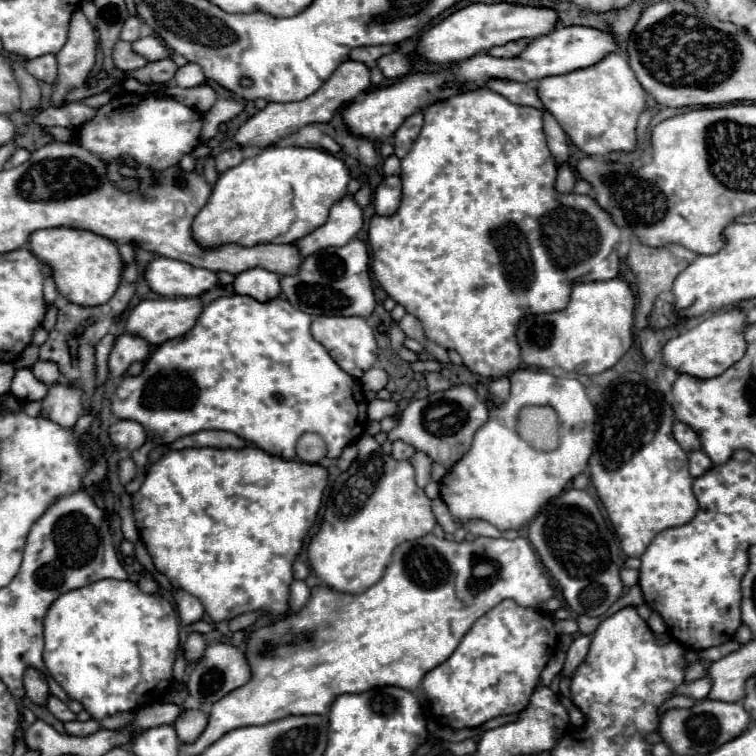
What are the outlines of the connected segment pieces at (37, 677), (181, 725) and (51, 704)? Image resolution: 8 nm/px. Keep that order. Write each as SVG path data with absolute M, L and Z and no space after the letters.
M27 669L23 683L25 683L27 697L37 705L45 705L45 701L49 697L49 687L47 687L47 679L43 673L37 669Z
M191 711L191 713L195 713L195 717L185 717L181 713L173 725L181 743L193 743L207 725L207 715L203 715L201 711Z
M49 697L49 701L47 701L47 709L59 719L59 721L73 721L75 719L75 713L67 707L67 703L63 703L63 701L59 701L57 697Z

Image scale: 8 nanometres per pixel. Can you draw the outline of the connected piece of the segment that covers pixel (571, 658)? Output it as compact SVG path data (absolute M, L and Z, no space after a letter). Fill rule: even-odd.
M579 635L579 637L575 637L575 639L573 639L573 643L571 643L569 651L567 651L567 659L565 659L563 675L571 675L571 673L579 667L579 663L581 663L581 661L583 661L583 657L587 655L589 643L591 643L589 635Z

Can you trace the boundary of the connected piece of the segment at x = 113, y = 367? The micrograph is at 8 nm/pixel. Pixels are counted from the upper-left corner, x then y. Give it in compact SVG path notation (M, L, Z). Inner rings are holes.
M123 333L117 337L115 347L109 355L109 373L113 377L119 377L127 371L127 367L135 361L143 361L149 355L149 343L131 333Z

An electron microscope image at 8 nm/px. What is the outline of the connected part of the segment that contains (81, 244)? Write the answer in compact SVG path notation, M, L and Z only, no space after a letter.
M55 227L55 229L39 229L29 235L31 253L51 269L57 291L75 305L95 307L109 301L119 287L123 261L119 257L117 245L101 235L81 229Z

